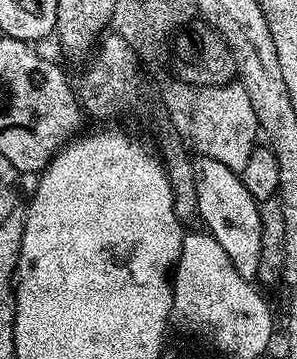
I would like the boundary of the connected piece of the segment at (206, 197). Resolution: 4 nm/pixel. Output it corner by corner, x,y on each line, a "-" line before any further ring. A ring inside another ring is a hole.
200,156
195,161
196,189
200,203
199,219
204,219
203,227
211,232
212,237
226,250
226,258
234,262
238,274
252,282
257,278
256,272
261,271
260,255
262,254
262,225
259,222
260,205
246,190
237,172
230,166
222,166
209,156

